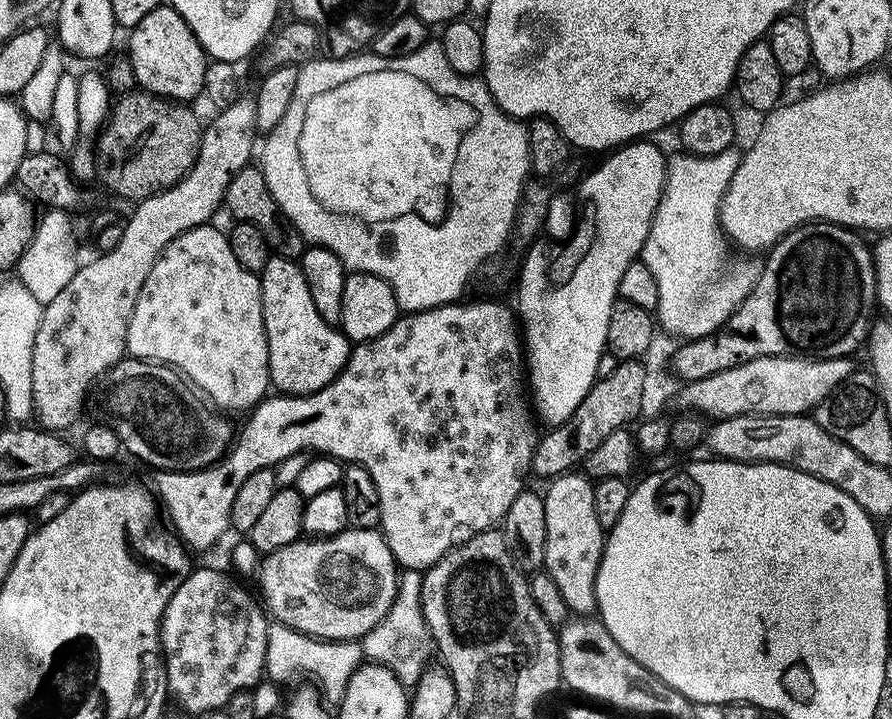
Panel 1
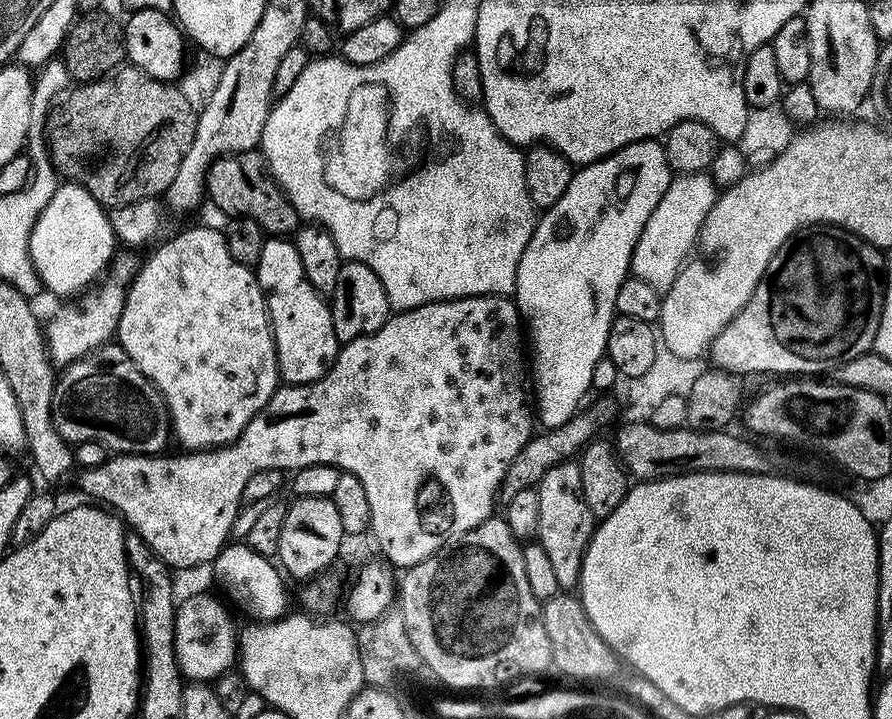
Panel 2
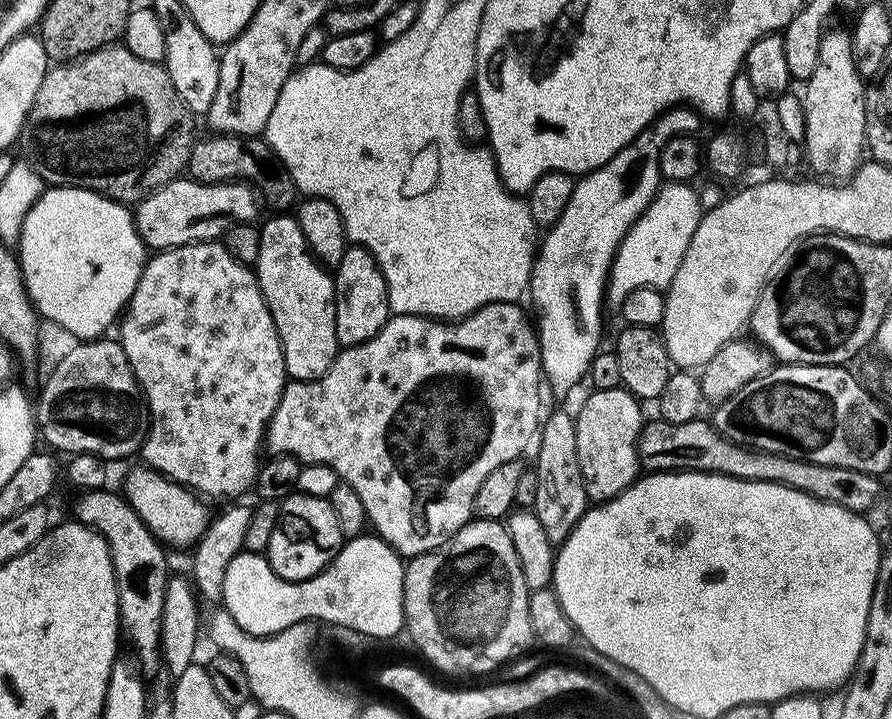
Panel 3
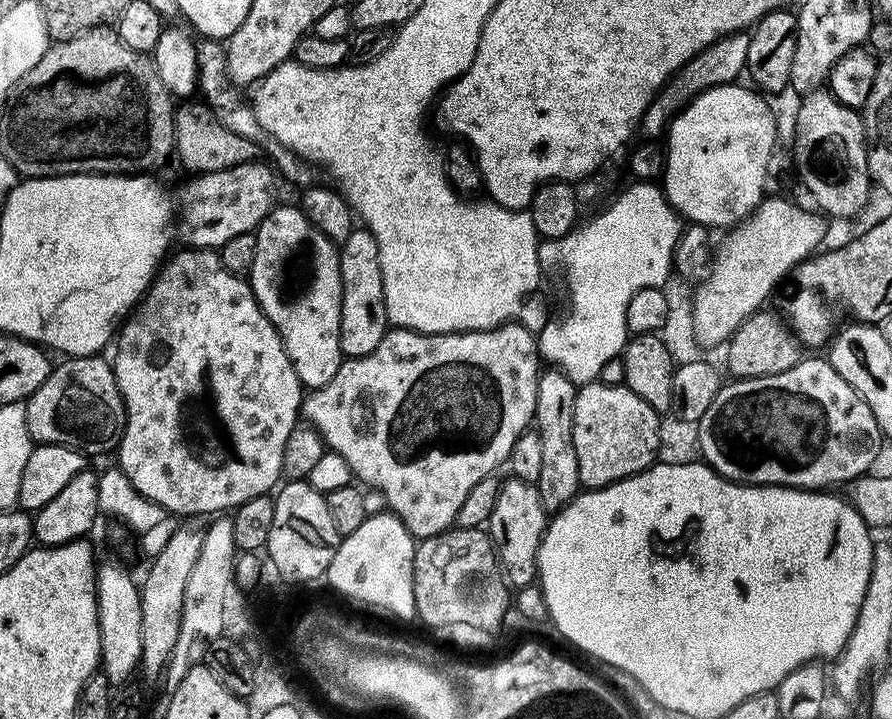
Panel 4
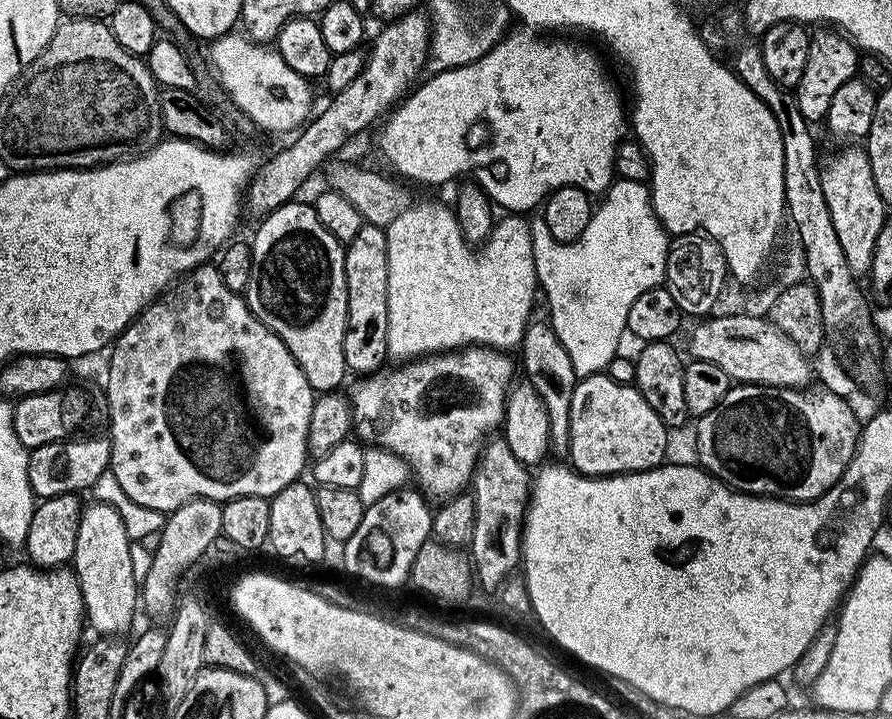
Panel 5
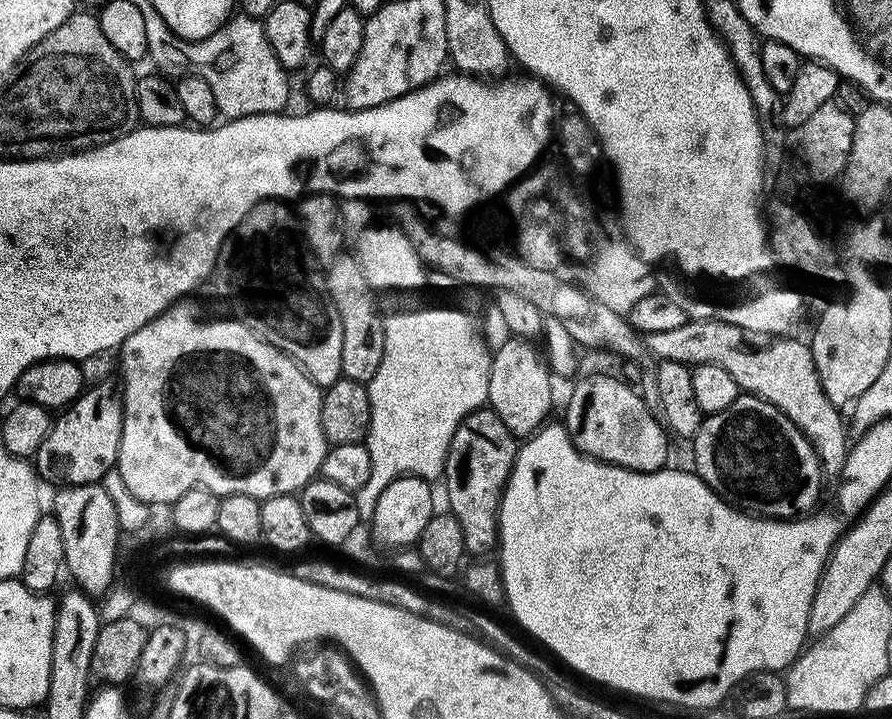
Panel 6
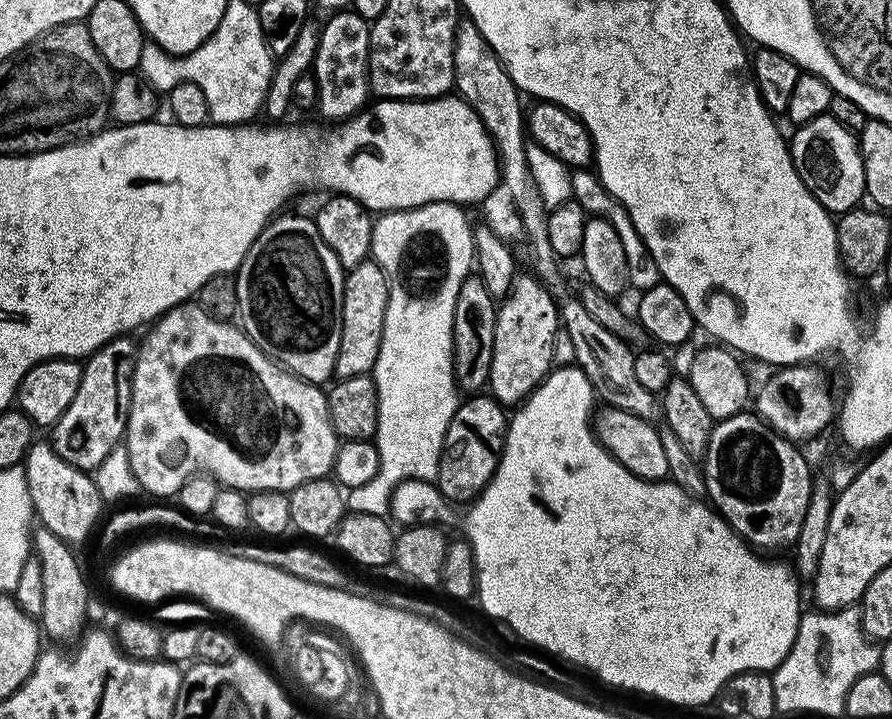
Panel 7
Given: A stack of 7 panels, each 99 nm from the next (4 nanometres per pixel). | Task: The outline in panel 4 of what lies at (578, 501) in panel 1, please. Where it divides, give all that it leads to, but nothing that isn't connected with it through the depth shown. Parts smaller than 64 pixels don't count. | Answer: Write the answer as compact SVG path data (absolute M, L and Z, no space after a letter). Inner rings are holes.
M555 366L540 373L534 428L539 433L542 446L542 470L538 481L540 500L548 510L563 508L582 488L572 437L572 411L577 389L577 385L572 384L570 378L566 378L566 374Z

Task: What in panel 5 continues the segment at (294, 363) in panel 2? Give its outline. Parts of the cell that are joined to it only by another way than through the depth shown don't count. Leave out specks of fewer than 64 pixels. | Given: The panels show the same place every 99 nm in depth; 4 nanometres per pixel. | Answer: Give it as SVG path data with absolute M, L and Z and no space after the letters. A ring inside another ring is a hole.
M289 202L283 204L278 210L274 210L269 216L263 217L259 221L260 224L256 228L256 233L250 237L252 246L252 269L250 270L250 282L248 283L248 291L246 299L248 308L257 316L267 328L274 334L278 334L278 338L282 338L282 342L286 346L286 350L290 350L290 354L298 362L298 366L302 370L302 374L306 374L306 382L310 382L313 393L323 394L325 392L337 391L343 382L344 376L349 375L346 366L346 358L342 350L342 342L346 338L346 314L348 313L348 295L346 294L346 266L344 265L344 249L345 245L338 242L338 238L334 238L334 234L330 234L330 230L326 230L326 226L322 226L322 222L318 222L318 214L313 210L311 203L305 202Z

